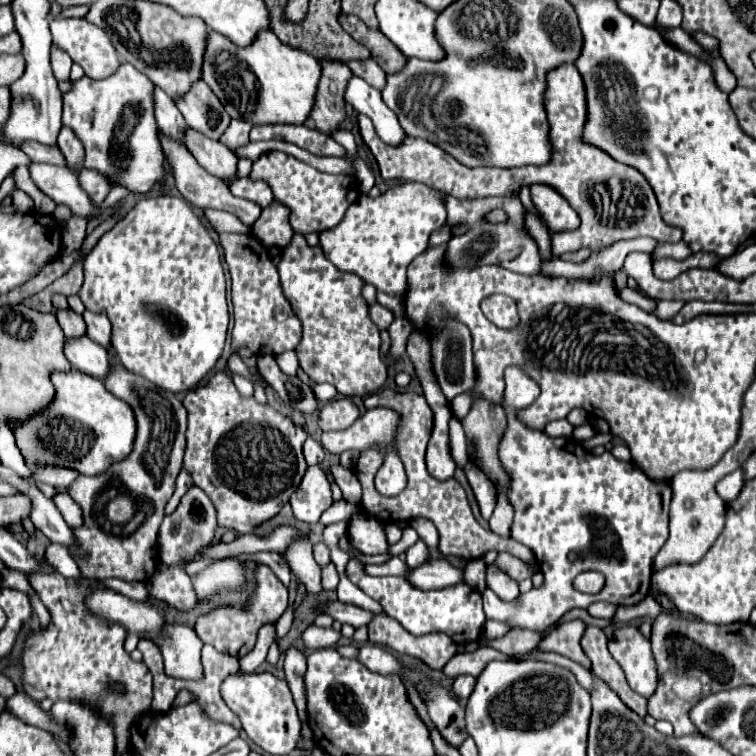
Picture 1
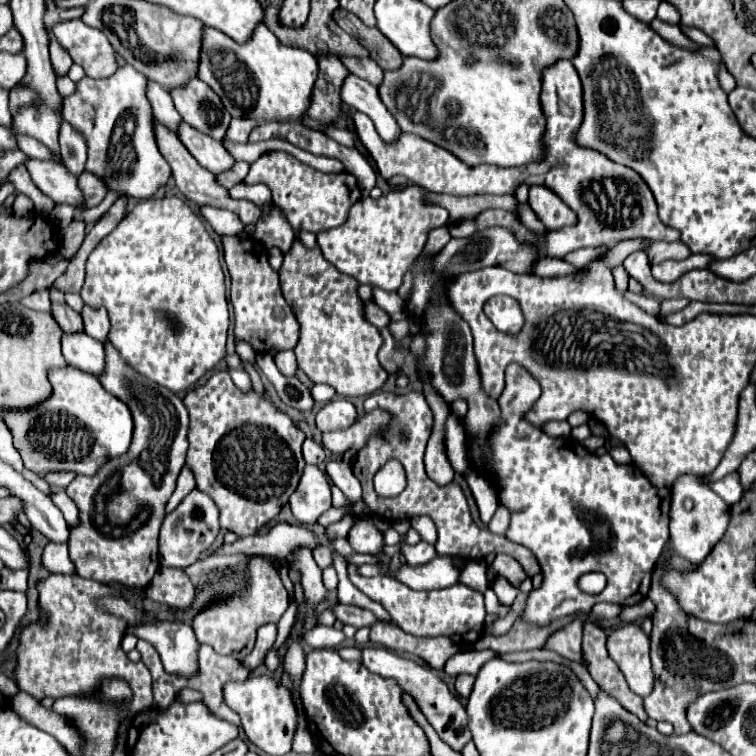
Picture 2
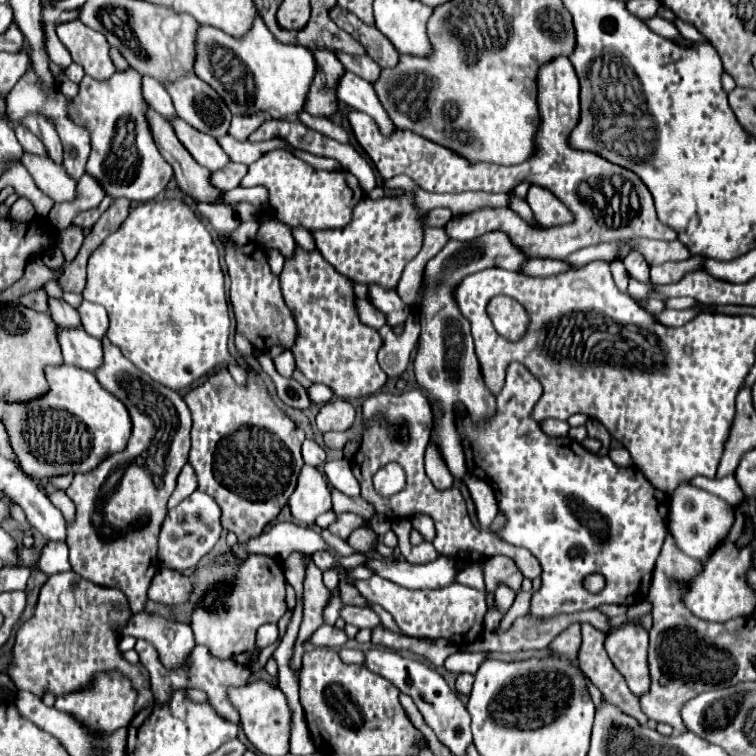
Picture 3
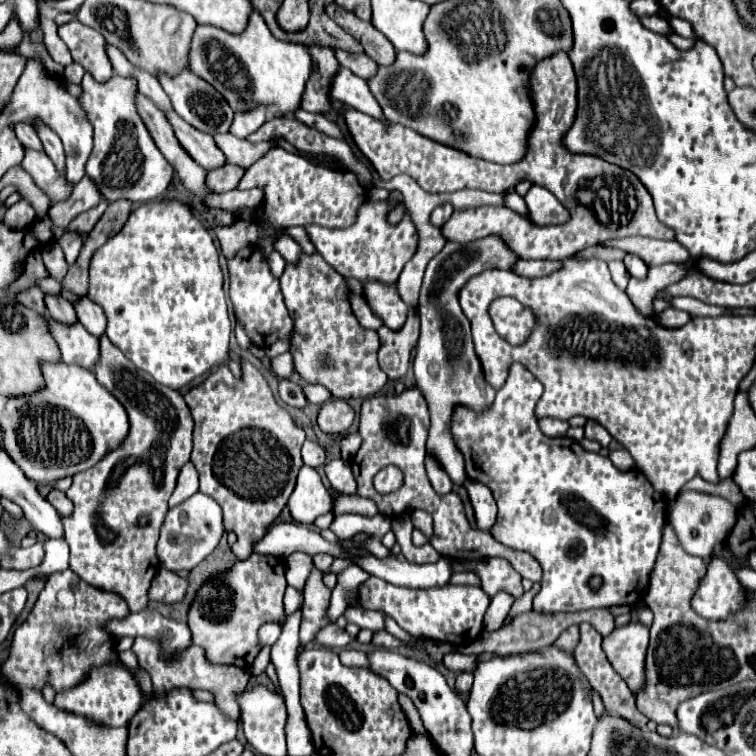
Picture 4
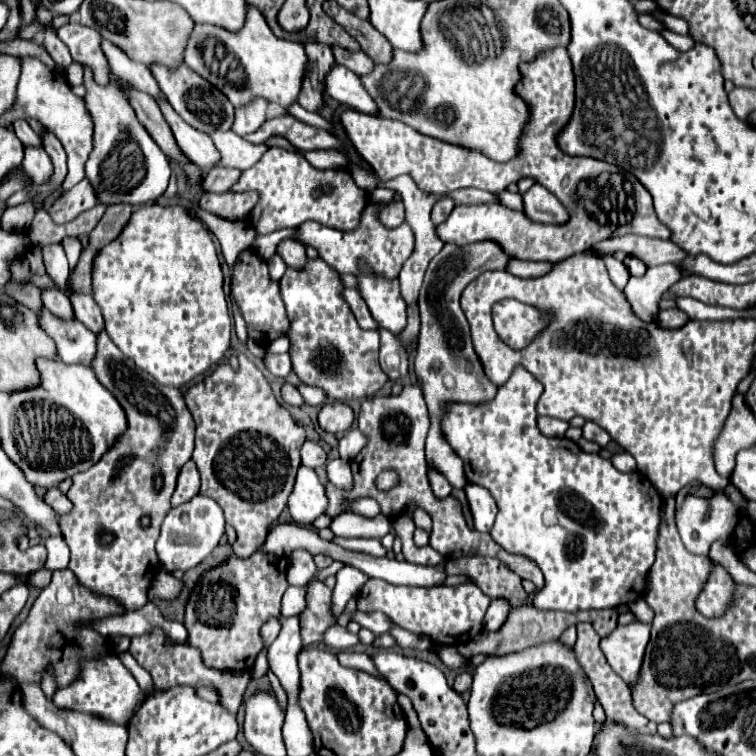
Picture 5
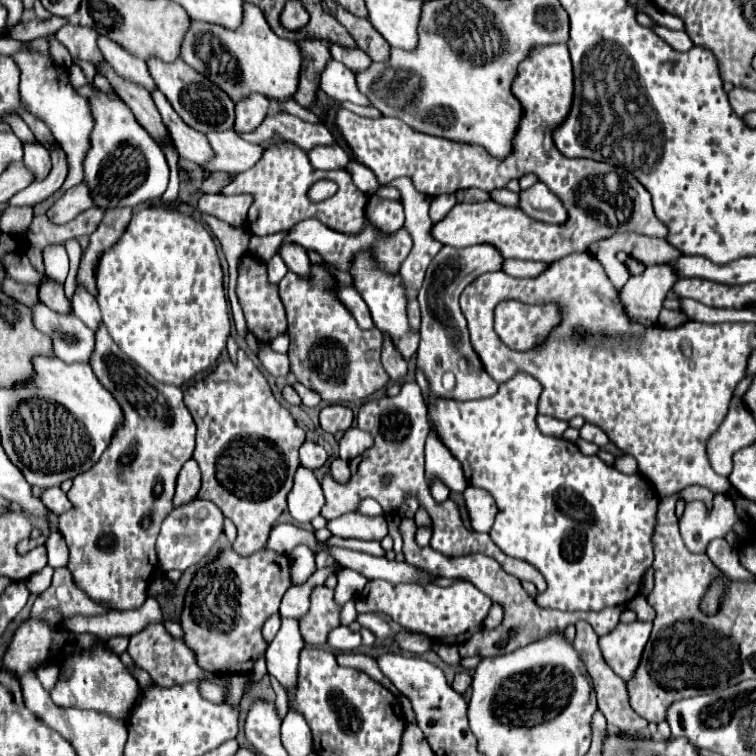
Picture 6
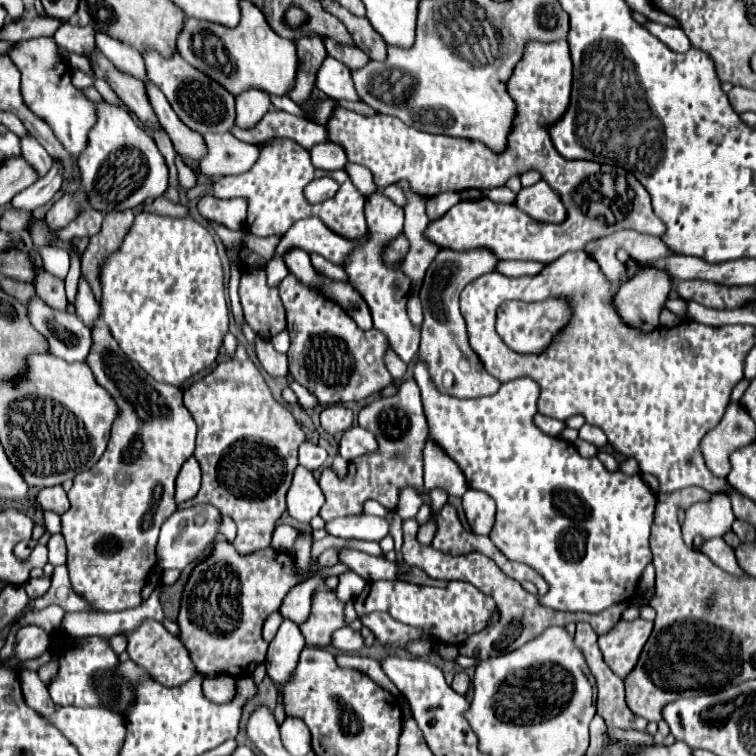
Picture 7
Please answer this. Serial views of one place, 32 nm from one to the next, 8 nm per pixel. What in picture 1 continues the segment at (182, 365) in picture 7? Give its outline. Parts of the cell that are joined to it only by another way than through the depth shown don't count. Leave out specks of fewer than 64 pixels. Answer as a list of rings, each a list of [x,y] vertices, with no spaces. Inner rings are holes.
[[[152,196],[152,198],[142,198],[108,234],[104,234],[104,238],[100,238],[100,242],[96,244],[96,248],[88,254],[86,262],[84,262],[84,284],[80,288],[80,298],[84,302],[84,306],[92,312],[102,312],[106,310],[110,324],[112,324],[112,346],[116,350],[116,354],[120,356],[122,364],[144,376],[146,380],[154,382],[160,388],[166,388],[170,392],[186,392],[190,388],[194,388],[200,378],[206,376],[206,372],[210,372],[214,368],[214,364],[218,362],[218,358],[222,356],[222,348],[224,348],[224,340],[226,340],[228,326],[230,322],[230,314],[227,304],[226,278],[222,264],[220,264],[220,254],[218,254],[218,246],[214,244],[214,240],[210,238],[208,230],[204,228],[204,224],[200,222],[200,218],[192,212],[192,208],[188,206],[188,202],[184,198],[176,198],[176,196]],[[160,348],[172,348],[166,354],[160,354]]]

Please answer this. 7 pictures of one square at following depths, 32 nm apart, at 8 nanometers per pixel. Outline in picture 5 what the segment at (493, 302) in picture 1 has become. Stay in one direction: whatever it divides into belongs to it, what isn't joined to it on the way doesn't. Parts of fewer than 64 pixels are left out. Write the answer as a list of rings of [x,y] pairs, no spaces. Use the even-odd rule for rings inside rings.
[[[500,300],[492,308],[494,330],[510,348],[526,348],[550,322],[550,312],[540,312],[536,306],[518,300]]]

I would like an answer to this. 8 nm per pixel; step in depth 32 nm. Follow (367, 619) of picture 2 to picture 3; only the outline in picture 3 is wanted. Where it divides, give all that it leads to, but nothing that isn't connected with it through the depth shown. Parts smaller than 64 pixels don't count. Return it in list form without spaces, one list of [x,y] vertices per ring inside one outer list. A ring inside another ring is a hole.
[[[346,606],[342,608],[340,616],[346,620],[346,624],[354,624],[358,628],[378,628],[382,624],[380,616],[372,608],[360,608],[360,606]]]

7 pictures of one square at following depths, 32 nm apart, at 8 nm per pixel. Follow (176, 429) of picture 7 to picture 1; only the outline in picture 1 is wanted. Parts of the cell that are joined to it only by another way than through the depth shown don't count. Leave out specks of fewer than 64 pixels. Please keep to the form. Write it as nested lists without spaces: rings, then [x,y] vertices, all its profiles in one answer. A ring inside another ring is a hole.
[[[110,350],[110,360],[112,360],[112,368],[102,382],[110,394],[124,400],[134,410],[136,438],[134,438],[132,452],[124,460],[114,462],[100,476],[78,476],[70,484],[68,494],[80,504],[82,518],[84,518],[84,524],[80,528],[74,528],[74,540],[76,540],[74,558],[84,578],[92,578],[92,580],[120,578],[124,582],[148,582],[160,564],[156,542],[158,542],[158,528],[164,518],[164,506],[174,494],[174,482],[176,482],[178,472],[182,470],[182,458],[186,450],[184,434],[188,426],[186,408],[172,392],[144,380],[138,374],[128,372],[112,350]]]

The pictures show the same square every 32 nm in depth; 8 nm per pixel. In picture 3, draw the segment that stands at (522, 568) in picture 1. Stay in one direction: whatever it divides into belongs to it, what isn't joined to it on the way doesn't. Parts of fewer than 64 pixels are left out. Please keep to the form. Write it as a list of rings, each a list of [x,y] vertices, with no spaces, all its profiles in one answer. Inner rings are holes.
[[[494,556],[482,562],[482,574],[484,574],[484,586],[486,592],[496,592],[500,584],[506,584],[516,594],[520,592],[522,574],[516,568],[516,564],[506,556]]]

